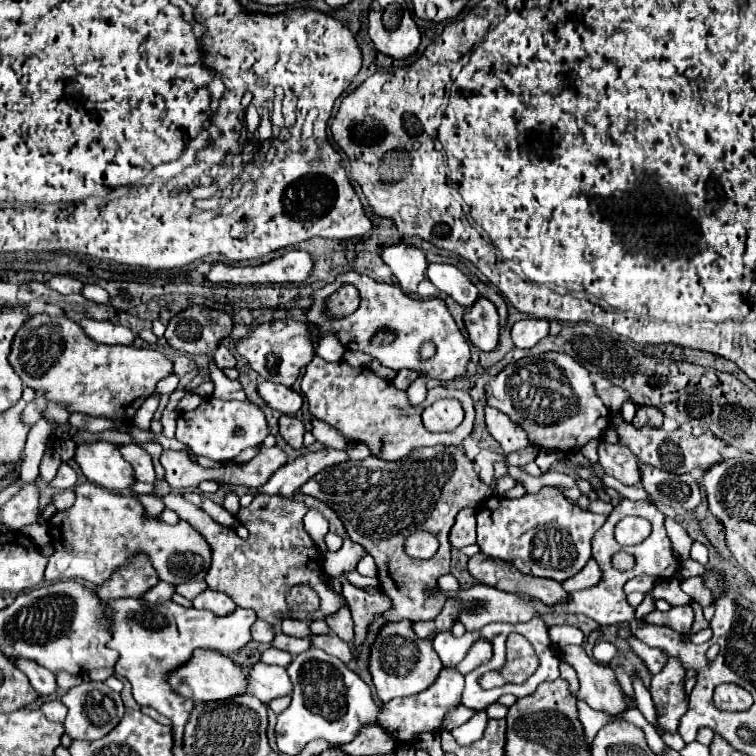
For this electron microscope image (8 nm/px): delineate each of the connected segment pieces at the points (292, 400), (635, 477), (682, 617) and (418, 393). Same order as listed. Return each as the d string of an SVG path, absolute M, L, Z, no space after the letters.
M259 380L259 394L263 396L263 400L271 408L275 408L283 414L295 414L303 406L303 396L299 392L283 386L283 384Z
M601 442L599 444L599 464L605 468L609 476L617 478L625 486L637 486L641 482L639 460L623 444Z
M685 604L685 606L673 606L669 612L653 610L643 618L643 622L657 624L657 626L669 626L673 630L687 632L693 624L693 608L689 604Z
M419 374L419 378L407 388L407 394L409 394L411 404L421 404L427 394L427 376Z

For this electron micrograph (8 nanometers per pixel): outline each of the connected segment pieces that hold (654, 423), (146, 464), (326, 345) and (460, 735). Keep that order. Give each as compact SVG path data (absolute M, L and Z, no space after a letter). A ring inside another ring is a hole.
M639 406L637 414L633 418L635 428L651 426L651 428L661 428L663 426L663 412L655 406Z
M135 442L121 444L121 446L119 446L119 452L121 452L123 458L133 466L135 478L137 478L139 482L149 482L149 484L155 482L155 470L153 470L151 456L149 456L139 444L135 444Z
M325 332L317 342L317 356L321 356L327 362L339 362L343 360L343 354L345 354L345 348L339 342L335 332Z
M477 712L465 724L455 728L451 734L453 734L453 738L459 744L471 744L471 742L475 742L483 734L483 724L485 722L487 722L487 714L485 712Z

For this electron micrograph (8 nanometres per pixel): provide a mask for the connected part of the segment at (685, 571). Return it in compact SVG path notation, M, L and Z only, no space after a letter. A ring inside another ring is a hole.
M683 560L681 564L679 564L679 576L681 578L691 578L691 576L703 576L705 574L705 566L703 564L699 564L699 562L695 562L695 560Z

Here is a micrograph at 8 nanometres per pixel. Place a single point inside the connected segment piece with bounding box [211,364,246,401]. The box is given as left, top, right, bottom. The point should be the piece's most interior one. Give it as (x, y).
(226, 389)

